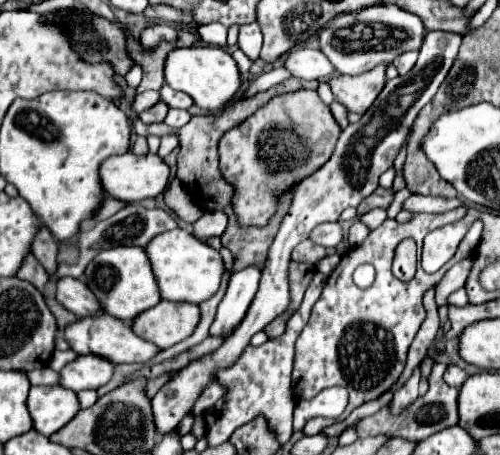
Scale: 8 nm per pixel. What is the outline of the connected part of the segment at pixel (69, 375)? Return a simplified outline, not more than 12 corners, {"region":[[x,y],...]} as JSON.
{"region":[[78,356],[62,368],[60,386],[98,390],[114,374],[112,362]]}

